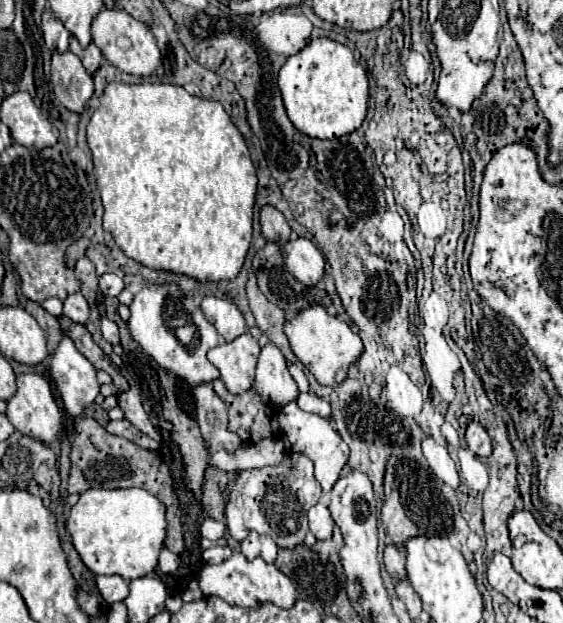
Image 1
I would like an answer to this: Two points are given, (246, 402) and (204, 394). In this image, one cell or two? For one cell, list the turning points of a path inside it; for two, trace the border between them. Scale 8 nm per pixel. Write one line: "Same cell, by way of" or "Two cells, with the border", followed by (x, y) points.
Two cells, with the border (212, 382), (215, 393), (221, 397), (227, 406), (228, 430), (232, 431), (232, 434), (237, 434), (245, 445)

